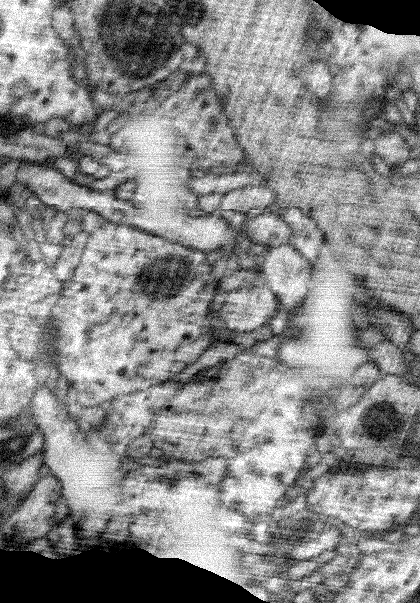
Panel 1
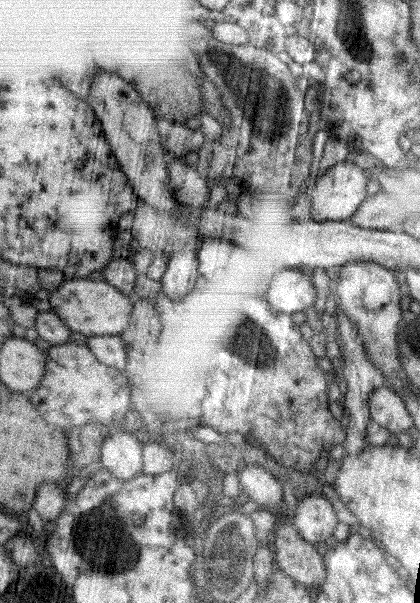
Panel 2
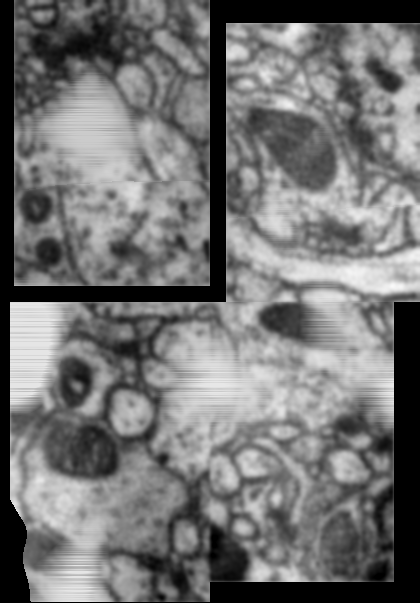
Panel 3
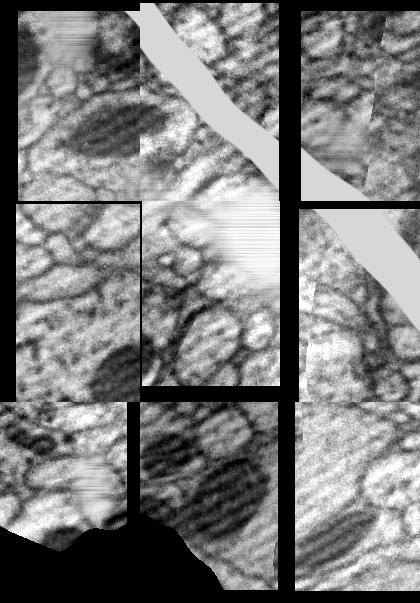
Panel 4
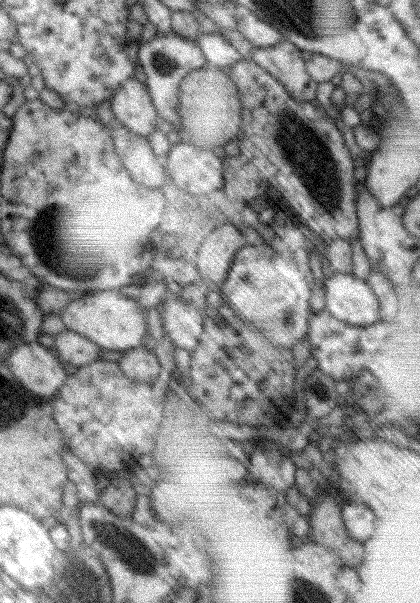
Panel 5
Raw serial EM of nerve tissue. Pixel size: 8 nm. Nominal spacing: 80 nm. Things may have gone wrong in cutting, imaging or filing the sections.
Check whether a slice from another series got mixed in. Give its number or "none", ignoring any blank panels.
1

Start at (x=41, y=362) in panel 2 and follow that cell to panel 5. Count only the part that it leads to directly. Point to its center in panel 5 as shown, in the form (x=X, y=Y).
(x=41, y=371)

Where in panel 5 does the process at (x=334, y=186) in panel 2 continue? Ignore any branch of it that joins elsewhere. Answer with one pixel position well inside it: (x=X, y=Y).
(x=394, y=169)

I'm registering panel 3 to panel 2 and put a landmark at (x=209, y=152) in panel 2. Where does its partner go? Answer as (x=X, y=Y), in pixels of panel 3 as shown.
(x=254, y=202)

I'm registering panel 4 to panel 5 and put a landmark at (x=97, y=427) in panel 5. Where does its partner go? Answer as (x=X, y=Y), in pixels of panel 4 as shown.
(x=320, y=385)

